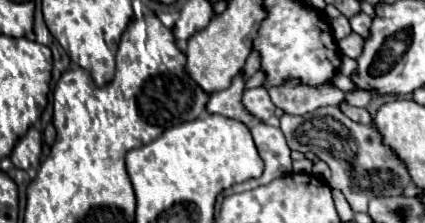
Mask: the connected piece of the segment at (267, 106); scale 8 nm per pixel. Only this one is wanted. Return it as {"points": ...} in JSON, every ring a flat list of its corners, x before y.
{"points":[[264,87,258,89,248,89,242,95,242,105,250,115,254,115,260,121,268,121,274,115,274,103,270,101,270,95]]}

